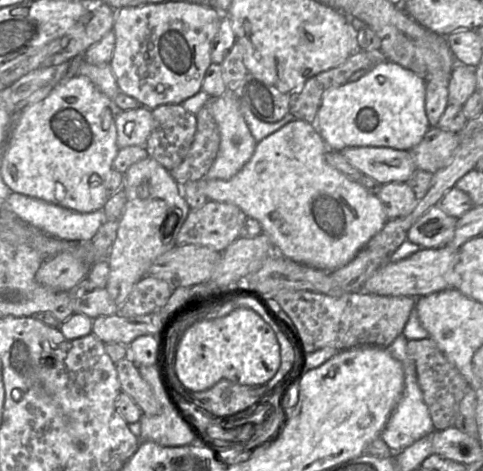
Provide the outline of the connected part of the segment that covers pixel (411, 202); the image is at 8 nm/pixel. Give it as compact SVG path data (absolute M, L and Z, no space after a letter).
M387 183L380 187L377 195L388 220L410 214L416 204L417 198L406 183Z

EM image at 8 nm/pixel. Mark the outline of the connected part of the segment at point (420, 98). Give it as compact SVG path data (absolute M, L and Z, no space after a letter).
M386 60L358 80L333 88L323 96L316 115L317 131L333 151L361 146L410 150L420 143L430 127L425 112L425 96L426 82L420 76Z

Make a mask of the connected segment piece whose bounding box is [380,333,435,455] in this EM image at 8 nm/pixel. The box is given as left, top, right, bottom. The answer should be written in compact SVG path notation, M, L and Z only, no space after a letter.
M401 333L390 346L387 347L388 352L402 364L404 370L404 390L402 397L390 415L380 435L380 439L392 450L392 455L395 452L403 451L415 441L435 431L428 407L424 402L423 394L418 384L414 361L406 352L407 342L408 340Z

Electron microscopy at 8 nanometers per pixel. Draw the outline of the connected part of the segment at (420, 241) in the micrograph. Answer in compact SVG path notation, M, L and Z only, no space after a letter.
M437 204L411 226L406 240L419 245L421 249L447 246L454 237L456 221Z

